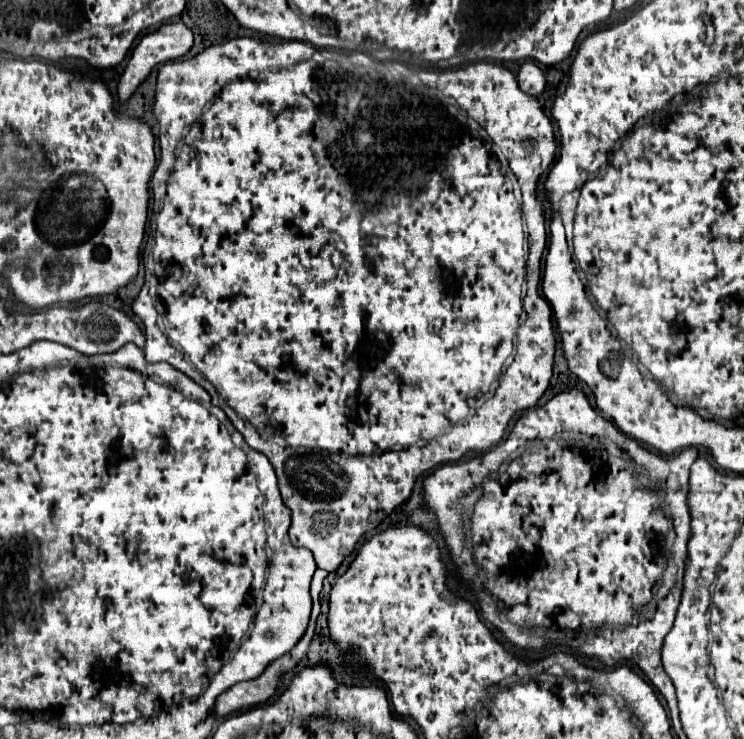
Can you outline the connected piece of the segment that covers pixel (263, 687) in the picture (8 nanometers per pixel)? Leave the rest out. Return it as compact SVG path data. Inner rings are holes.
M316 570L314 578L312 578L312 600L314 600L314 608L312 608L312 616L310 616L310 626L308 626L306 634L302 636L302 640L300 640L300 642L298 642L298 644L296 644L288 654L284 654L282 658L274 660L274 662L266 668L266 672L264 672L262 676L258 676L256 680L250 680L250 682L238 682L234 688L230 688L230 690L226 690L222 696L218 696L218 700L216 700L216 714L218 714L220 718L230 716L230 714L240 712L240 710L248 710L248 708L252 708L252 706L258 706L258 704L268 702L268 700L276 694L276 688L282 684L282 676L284 676L284 672L294 670L294 668L298 666L298 662L300 662L302 658L306 658L308 648L310 648L310 642L312 642L312 638L314 638L316 618L318 618L318 614L320 614L320 590L322 590L322 580L326 578L326 574L328 574L326 570Z

